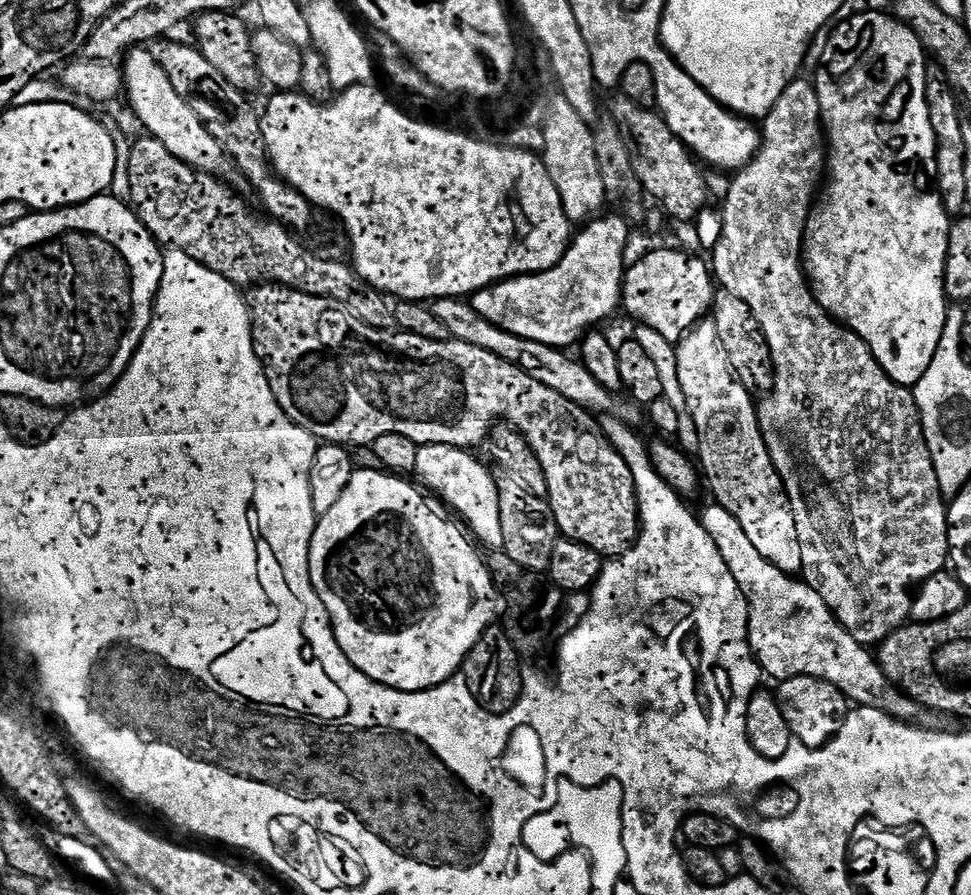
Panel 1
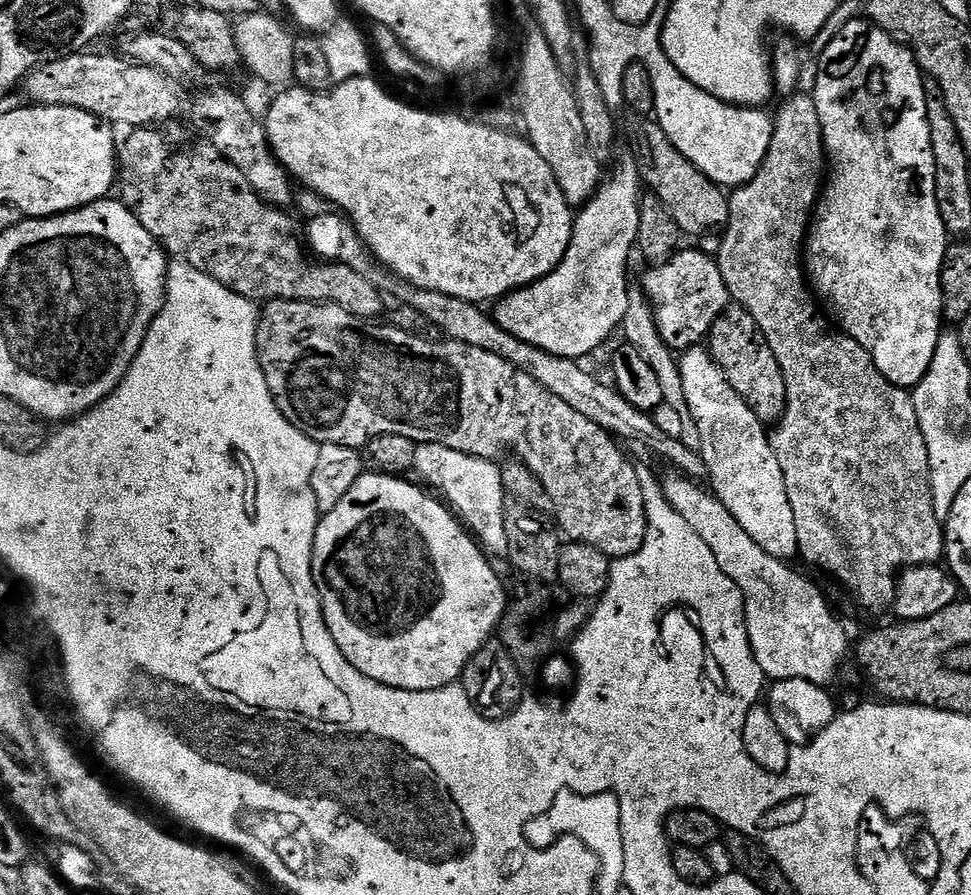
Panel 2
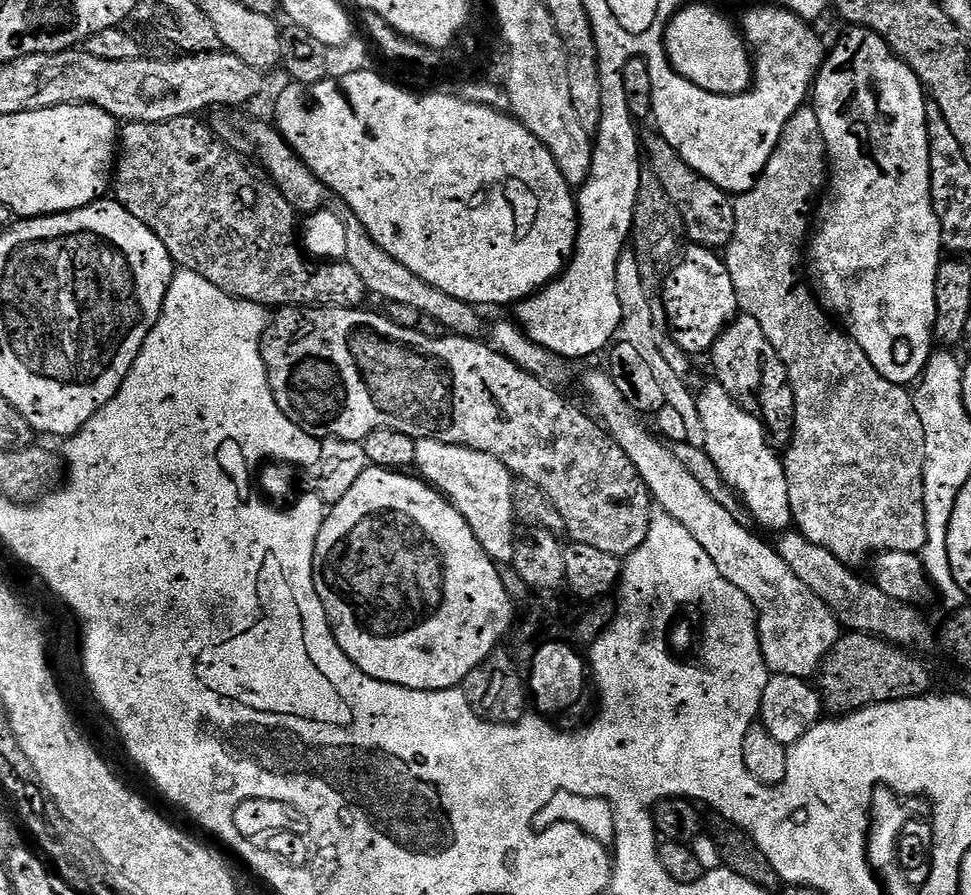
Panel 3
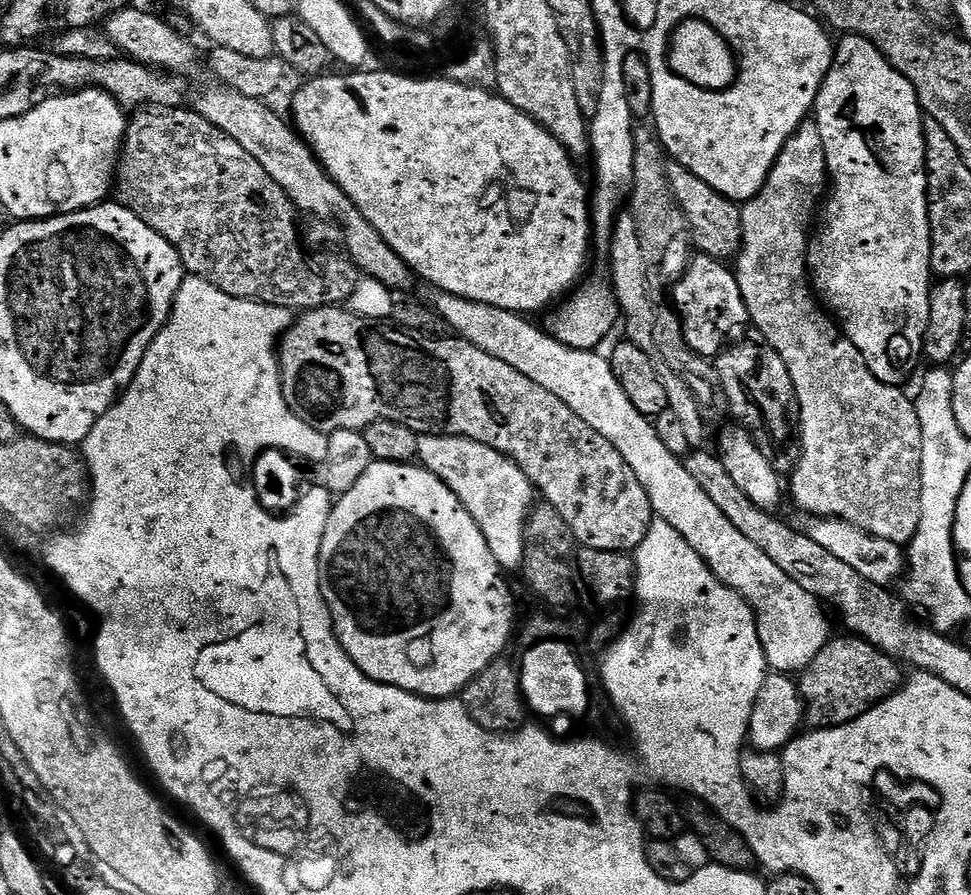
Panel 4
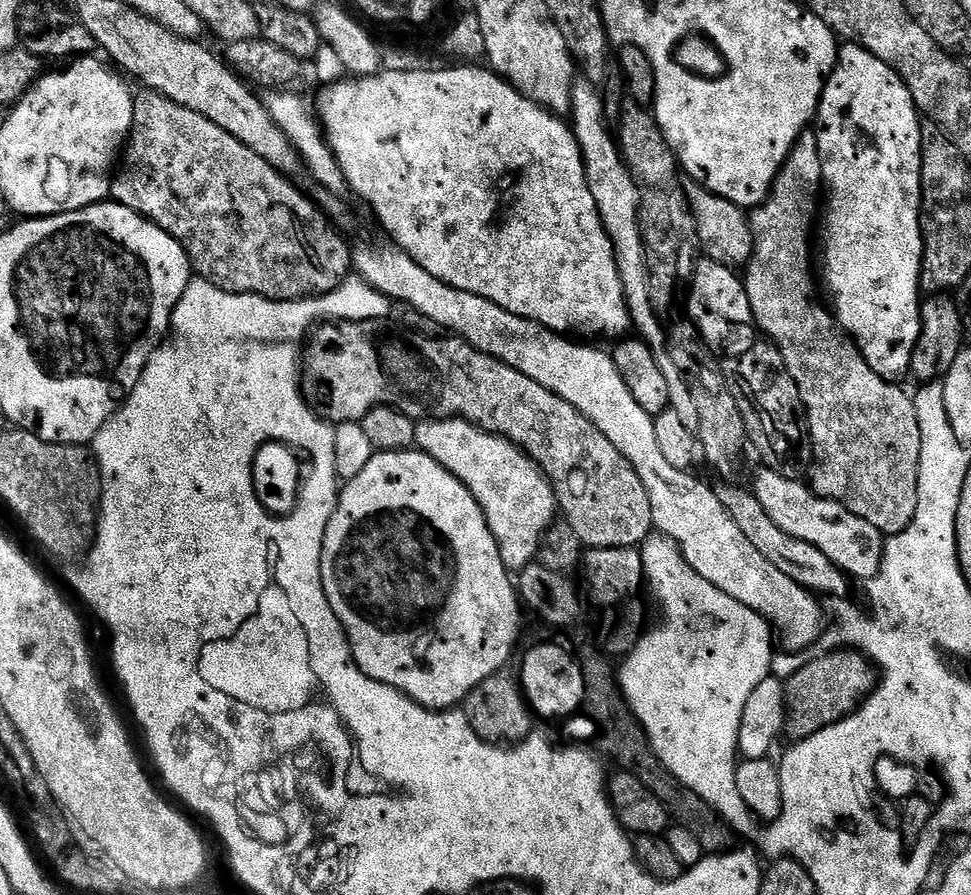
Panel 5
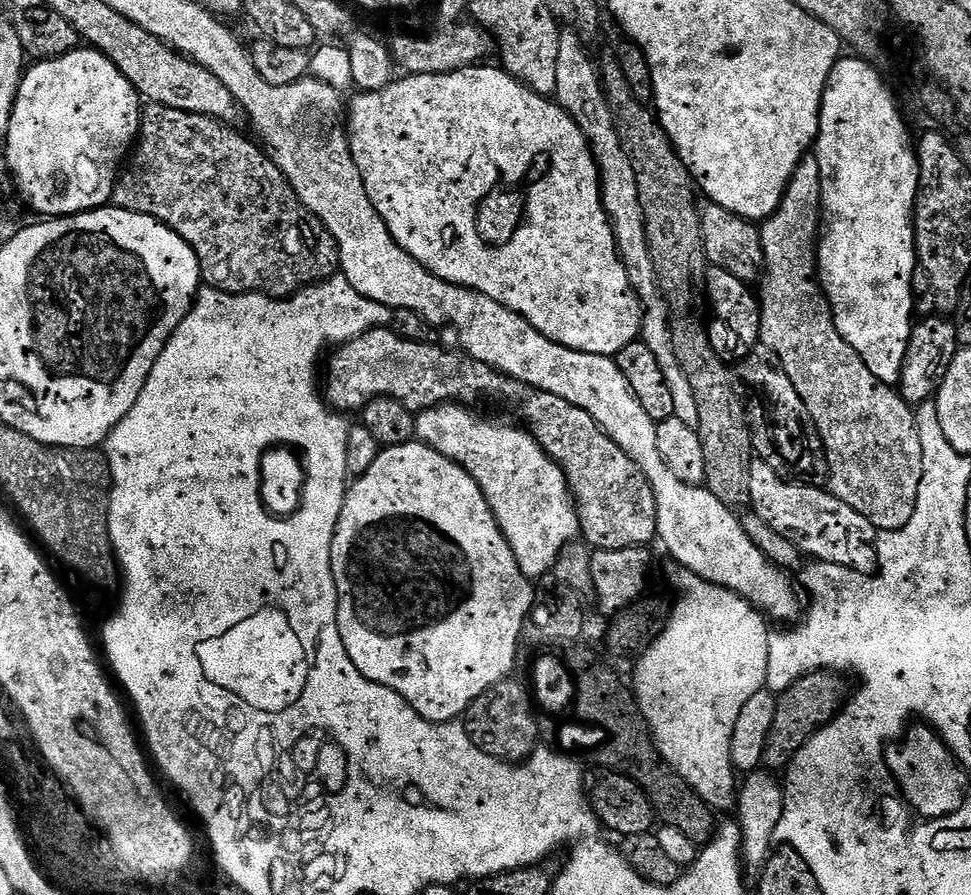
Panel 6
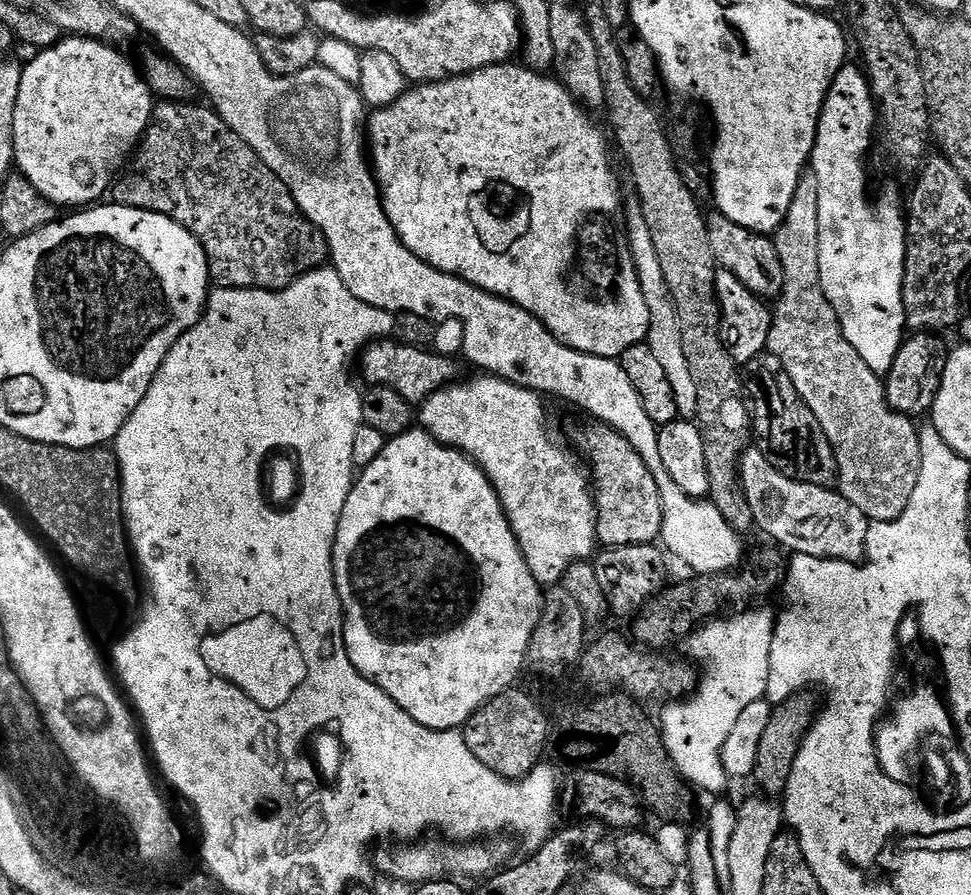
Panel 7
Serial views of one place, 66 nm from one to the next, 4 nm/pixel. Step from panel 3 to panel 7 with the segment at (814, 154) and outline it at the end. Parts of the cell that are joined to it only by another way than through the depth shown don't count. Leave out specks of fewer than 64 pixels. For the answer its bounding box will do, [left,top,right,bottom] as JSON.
[767,174,920,522]

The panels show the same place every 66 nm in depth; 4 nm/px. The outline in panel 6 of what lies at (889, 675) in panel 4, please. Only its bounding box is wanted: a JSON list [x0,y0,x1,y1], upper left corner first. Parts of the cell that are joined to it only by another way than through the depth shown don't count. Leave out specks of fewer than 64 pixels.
[763,670,845,770]

